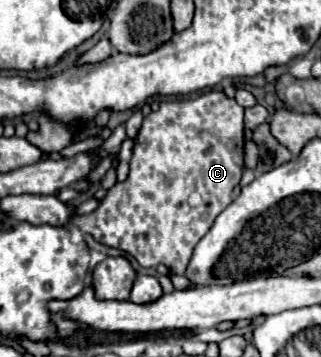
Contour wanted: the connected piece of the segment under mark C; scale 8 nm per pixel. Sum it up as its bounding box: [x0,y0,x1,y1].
[72,92,244,274]

